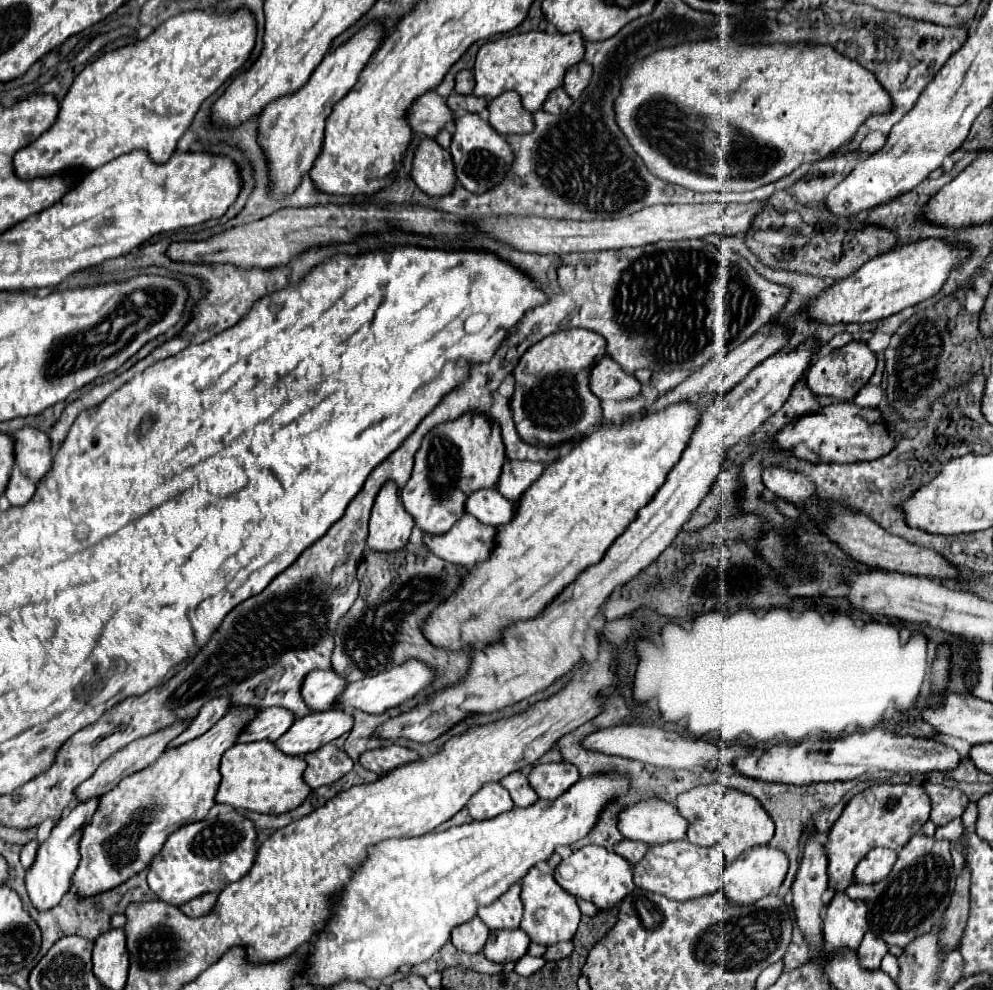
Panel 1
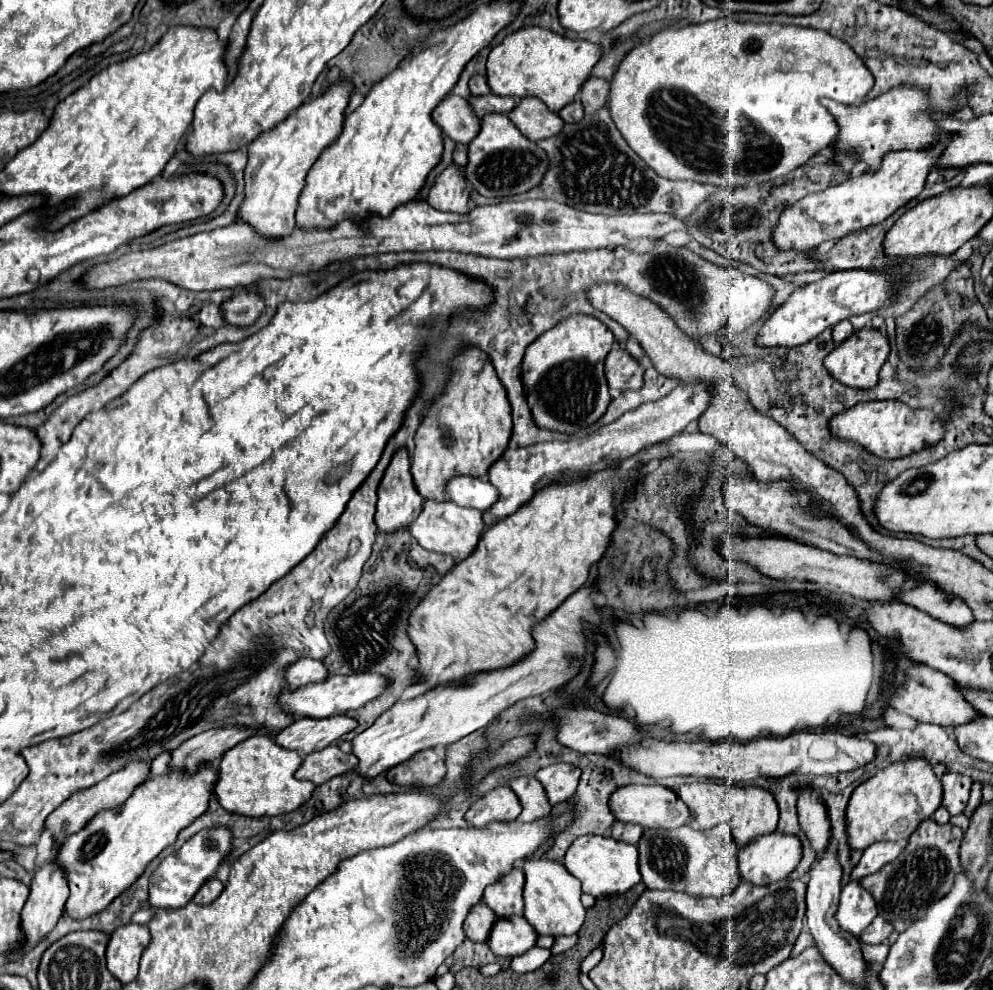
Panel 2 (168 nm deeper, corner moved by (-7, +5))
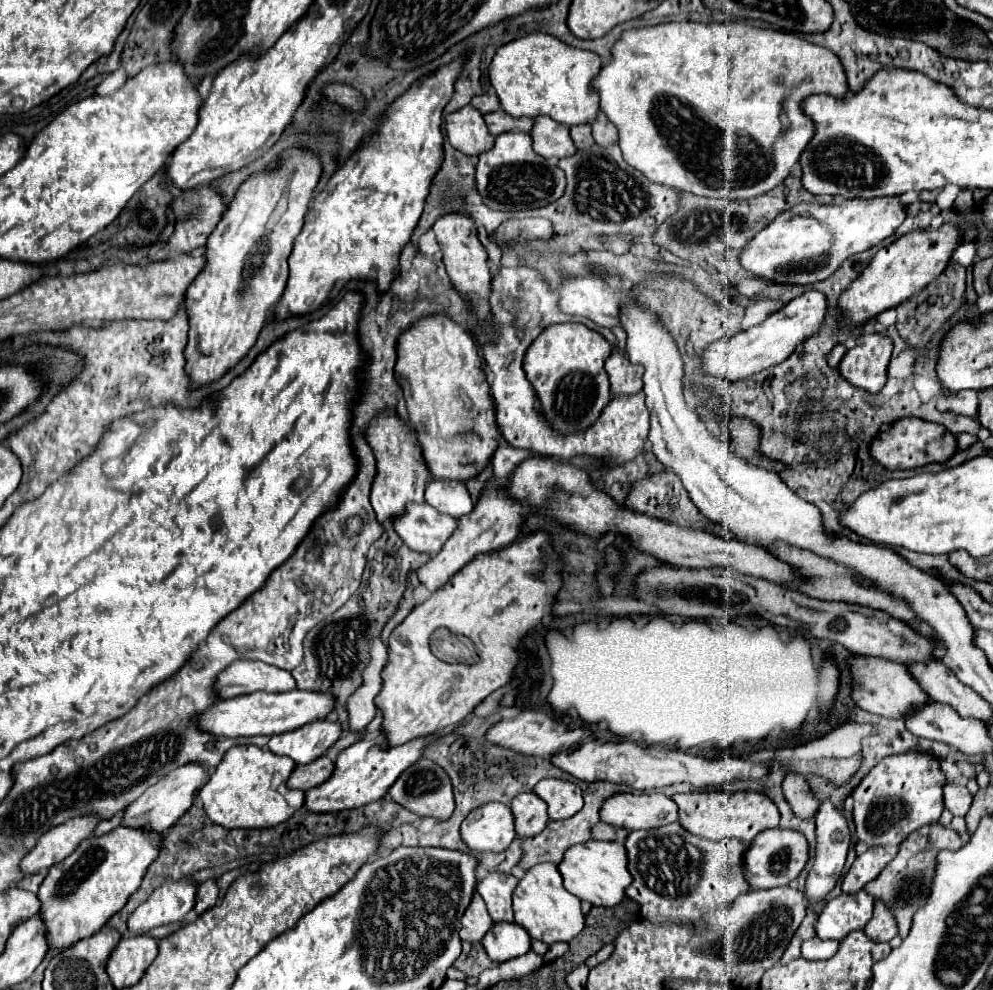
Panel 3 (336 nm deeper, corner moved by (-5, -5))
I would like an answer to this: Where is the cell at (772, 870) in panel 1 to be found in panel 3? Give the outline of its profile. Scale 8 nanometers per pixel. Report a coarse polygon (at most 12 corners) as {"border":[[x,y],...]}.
{"border":[[763,830],[745,854],[753,890],[787,886],[809,860],[801,832]]}

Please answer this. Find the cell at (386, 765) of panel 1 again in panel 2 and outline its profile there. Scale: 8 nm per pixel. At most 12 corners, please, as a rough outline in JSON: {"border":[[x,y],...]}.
{"border":[[437,748],[387,770],[397,786],[439,784],[445,756]]}

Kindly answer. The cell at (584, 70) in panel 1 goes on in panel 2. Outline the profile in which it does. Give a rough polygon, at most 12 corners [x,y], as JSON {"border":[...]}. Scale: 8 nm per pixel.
{"border":[[589,76],[579,92],[587,114],[607,104],[609,80]]}

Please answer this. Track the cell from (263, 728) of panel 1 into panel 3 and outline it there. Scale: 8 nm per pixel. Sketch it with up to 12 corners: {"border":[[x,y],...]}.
{"border":[[185,764],[137,798],[121,826],[163,834],[207,774]]}

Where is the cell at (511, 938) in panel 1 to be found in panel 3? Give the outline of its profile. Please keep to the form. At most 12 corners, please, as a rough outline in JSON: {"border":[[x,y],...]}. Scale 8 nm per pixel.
{"border":[[497,922],[481,940],[489,958],[505,962],[531,950],[515,922]]}

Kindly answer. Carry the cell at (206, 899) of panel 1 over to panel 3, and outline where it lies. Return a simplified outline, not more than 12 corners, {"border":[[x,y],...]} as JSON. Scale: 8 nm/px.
{"border":[[205,880],[197,886],[195,912],[217,904],[219,888],[215,880]]}

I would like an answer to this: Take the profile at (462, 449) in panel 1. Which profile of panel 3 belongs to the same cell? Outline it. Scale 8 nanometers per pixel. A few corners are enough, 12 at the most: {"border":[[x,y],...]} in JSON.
{"border":[[445,314],[397,340],[395,376],[433,478],[497,450],[475,338]]}

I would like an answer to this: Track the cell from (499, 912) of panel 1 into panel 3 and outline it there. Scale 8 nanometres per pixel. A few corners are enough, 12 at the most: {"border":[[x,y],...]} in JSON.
{"border":[[491,872],[477,884],[493,922],[513,922],[519,880]]}

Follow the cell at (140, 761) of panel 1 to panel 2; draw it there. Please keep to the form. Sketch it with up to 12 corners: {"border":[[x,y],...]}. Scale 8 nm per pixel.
{"border":[[137,760],[75,792],[49,818],[53,840],[123,804],[151,772]]}

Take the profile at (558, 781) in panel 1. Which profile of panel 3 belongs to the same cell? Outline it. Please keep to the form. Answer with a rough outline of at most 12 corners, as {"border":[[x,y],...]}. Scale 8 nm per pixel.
{"border":[[547,778],[535,794],[549,806],[551,820],[583,808],[581,788]]}

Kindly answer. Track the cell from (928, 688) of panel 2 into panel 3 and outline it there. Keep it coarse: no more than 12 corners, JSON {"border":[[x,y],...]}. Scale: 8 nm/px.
{"border":[[853,654],[851,698],[903,718],[929,702],[903,664]]}

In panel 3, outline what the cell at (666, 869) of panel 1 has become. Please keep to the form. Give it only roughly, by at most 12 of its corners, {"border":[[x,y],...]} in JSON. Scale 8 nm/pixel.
{"border":[[671,822],[629,832],[627,896],[701,928],[751,890],[745,844]]}

